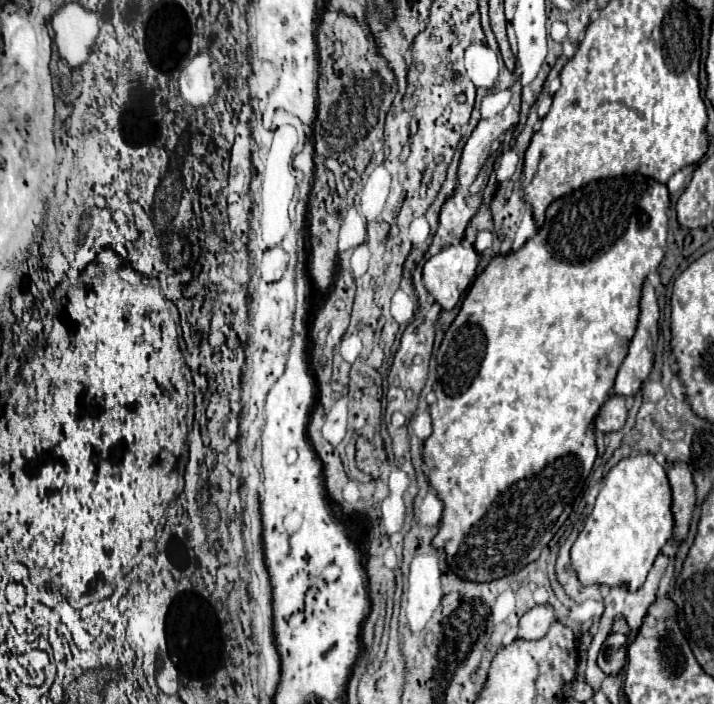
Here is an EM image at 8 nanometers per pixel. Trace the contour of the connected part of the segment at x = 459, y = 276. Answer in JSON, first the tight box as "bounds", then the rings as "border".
{"bounds":[422,241,480,310],"border":[[[462,241],[442,248],[422,268],[422,282],[428,294],[444,308],[452,310],[476,276],[480,256],[472,244]]]}

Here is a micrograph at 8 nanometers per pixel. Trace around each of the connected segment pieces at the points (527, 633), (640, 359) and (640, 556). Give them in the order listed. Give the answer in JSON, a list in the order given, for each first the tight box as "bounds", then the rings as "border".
[{"bounds":[518,604,556,640],"border":[[[542,604],[542,606],[534,606],[532,610],[528,610],[522,618],[520,618],[520,630],[518,630],[518,638],[524,640],[538,640],[542,638],[550,624],[556,620],[554,610],[550,604]]]},{"bounds":[614,280,658,398],"border":[[[644,280],[640,294],[640,316],[636,334],[628,346],[628,354],[618,370],[614,392],[632,398],[640,392],[642,382],[648,378],[654,360],[654,346],[658,340],[658,304],[650,280]]]},{"bounds":[570,454,674,590],"border":[[[652,454],[620,460],[604,478],[604,486],[594,502],[592,516],[586,520],[578,534],[570,560],[582,586],[608,586],[638,590],[660,554],[662,546],[670,540],[674,518],[670,512],[670,484],[666,470]]]}]

